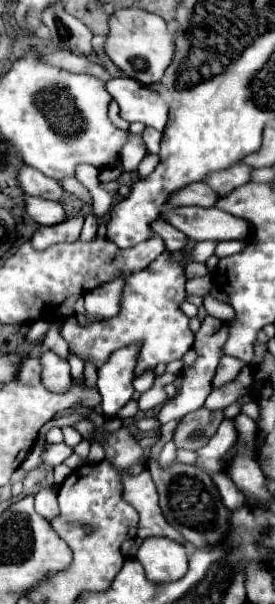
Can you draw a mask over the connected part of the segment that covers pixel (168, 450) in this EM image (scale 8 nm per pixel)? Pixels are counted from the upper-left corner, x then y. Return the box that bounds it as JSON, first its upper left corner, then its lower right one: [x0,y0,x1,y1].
[158,440,176,469]

